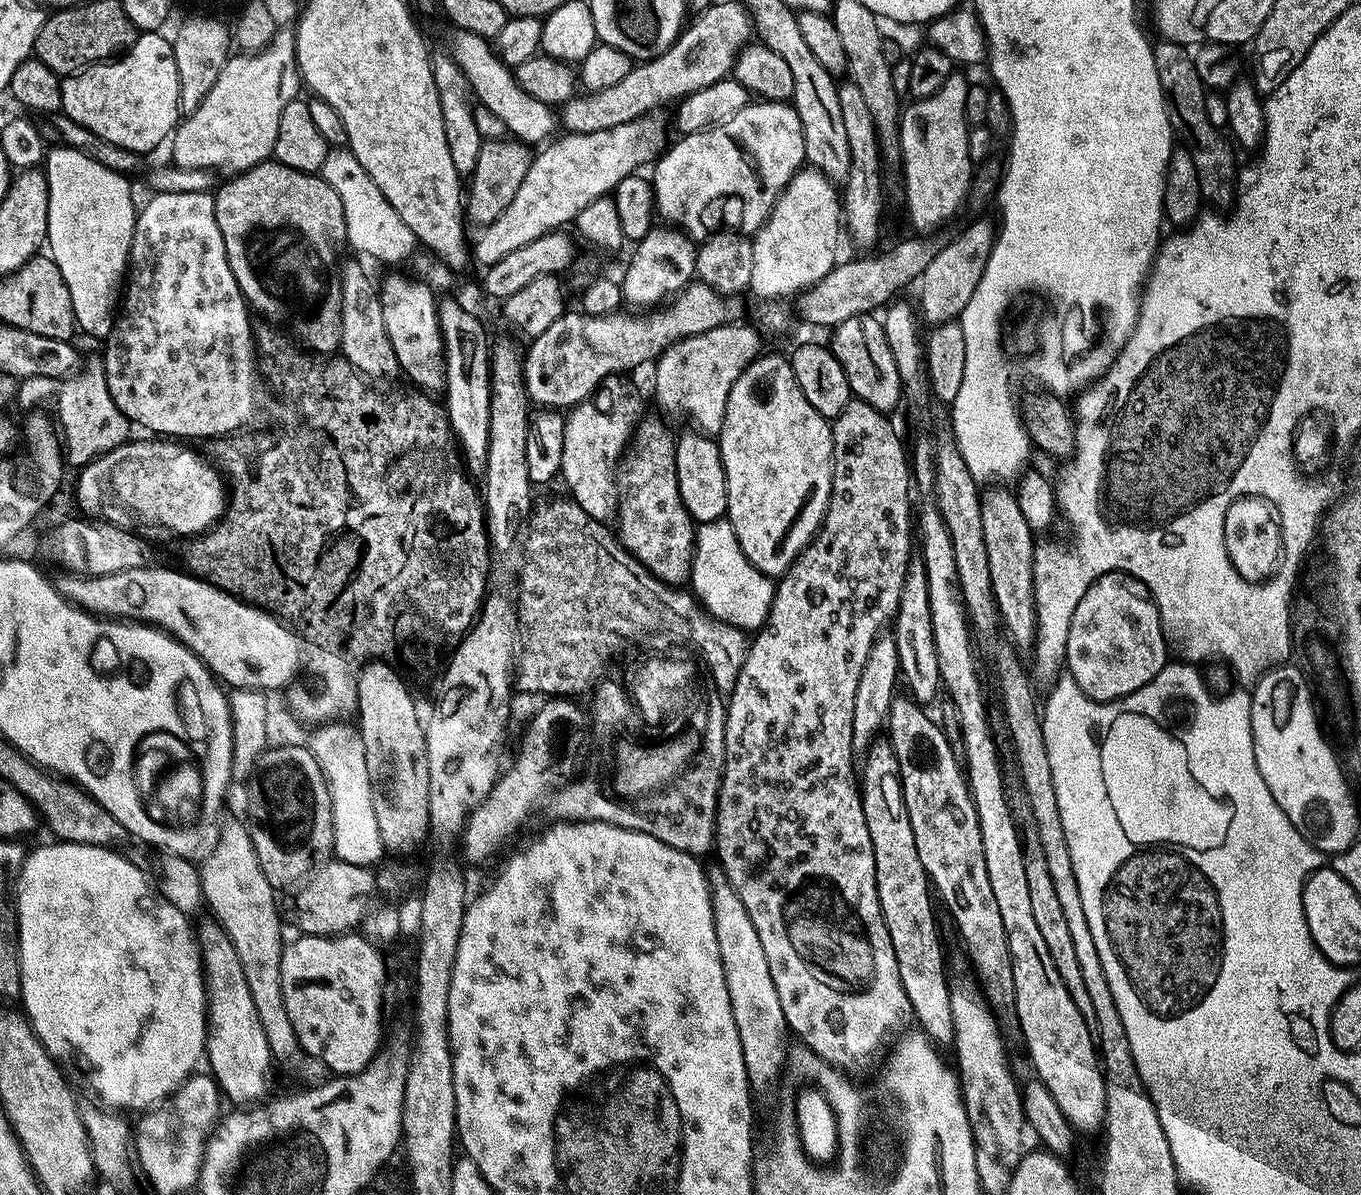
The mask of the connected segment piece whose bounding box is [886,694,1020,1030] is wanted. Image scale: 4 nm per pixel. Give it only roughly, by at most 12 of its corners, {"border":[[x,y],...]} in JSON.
{"border":[[890,702],[918,858],[996,1020],[1019,1029],[1010,942],[961,757]]}

